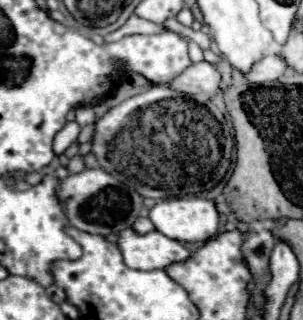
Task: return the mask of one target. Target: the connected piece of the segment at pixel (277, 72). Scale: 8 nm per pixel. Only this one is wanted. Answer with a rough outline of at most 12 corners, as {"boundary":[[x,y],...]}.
{"boundary":[[282,55],[264,57],[246,75],[250,81],[278,81],[286,71]]}

